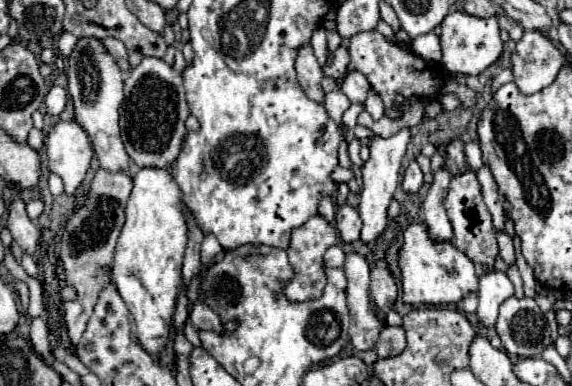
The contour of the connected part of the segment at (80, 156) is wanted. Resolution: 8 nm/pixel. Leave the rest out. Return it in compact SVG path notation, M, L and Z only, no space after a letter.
M74 119L56 121L50 125L44 145L50 173L60 175L66 193L74 195L78 185L84 181L94 157L90 135Z

